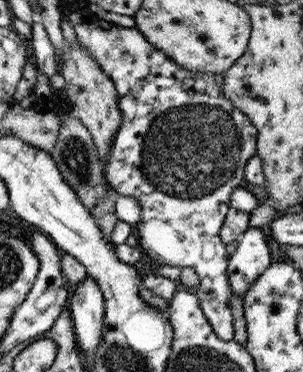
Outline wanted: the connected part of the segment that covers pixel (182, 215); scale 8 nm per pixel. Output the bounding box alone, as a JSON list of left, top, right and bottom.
[71,17,258,341]

